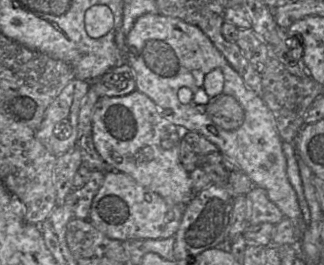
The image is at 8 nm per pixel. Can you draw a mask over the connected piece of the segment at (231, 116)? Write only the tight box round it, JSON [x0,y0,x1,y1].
[206,95,244,131]

